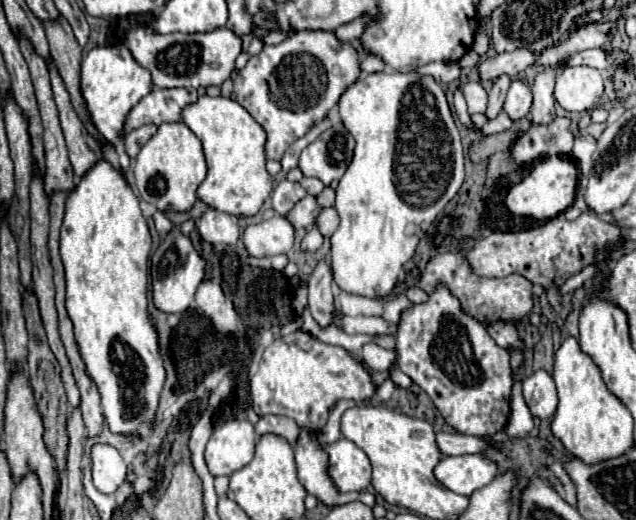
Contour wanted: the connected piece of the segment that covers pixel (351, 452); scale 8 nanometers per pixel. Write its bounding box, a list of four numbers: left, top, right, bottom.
[323,438,371,492]

